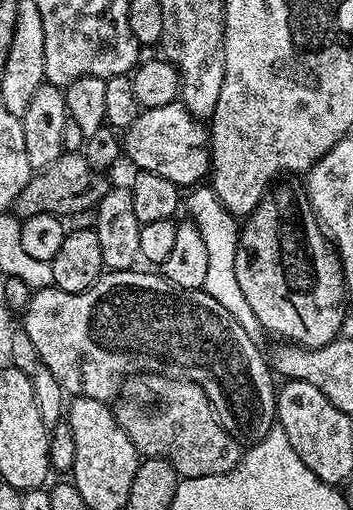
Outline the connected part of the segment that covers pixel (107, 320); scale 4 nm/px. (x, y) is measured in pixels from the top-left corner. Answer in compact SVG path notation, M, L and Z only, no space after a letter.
M137 268L103 272L92 287L79 293L53 287L33 290L24 314L24 331L39 352L41 368L50 371L71 398L87 397L110 403L120 392L120 379L131 370L176 377L180 373L178 365L183 365L194 372L191 373L193 380L210 396L218 422L233 437L242 443L266 438L276 425L278 398L275 374L269 360L261 353L260 345L253 342L240 323L202 289L181 289L157 272L138 272Z

